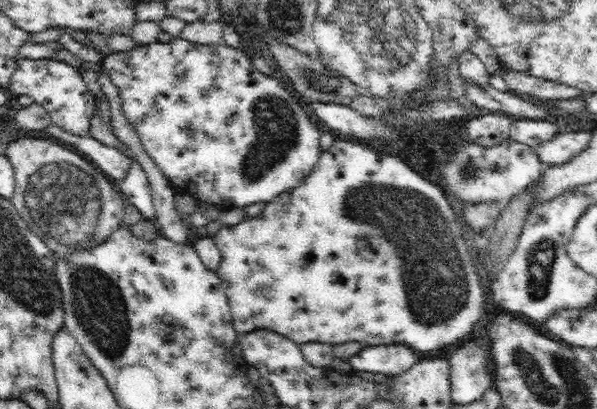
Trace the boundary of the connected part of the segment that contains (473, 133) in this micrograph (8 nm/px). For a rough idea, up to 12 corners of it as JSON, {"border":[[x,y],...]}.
{"border":[[489,113],[466,121],[479,146],[510,138],[509,116]]}

